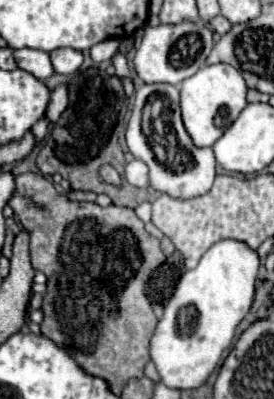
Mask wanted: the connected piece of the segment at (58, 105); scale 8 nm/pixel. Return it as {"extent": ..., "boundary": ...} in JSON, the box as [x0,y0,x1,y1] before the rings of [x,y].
{"extent":[46,83,68,121],"boundary":[[[62,83],[62,85],[52,89],[50,103],[48,103],[48,109],[46,109],[46,117],[50,121],[56,121],[62,115],[66,105],[68,105],[68,83]]]}

